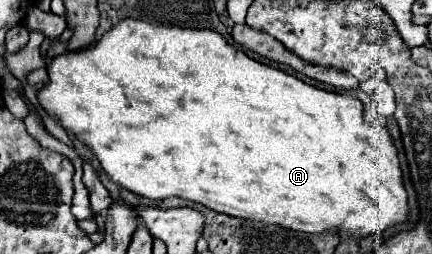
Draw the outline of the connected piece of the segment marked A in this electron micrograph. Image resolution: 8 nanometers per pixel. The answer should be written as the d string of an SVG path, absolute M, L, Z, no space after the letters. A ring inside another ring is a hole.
M125 18L109 32L105 32L91 50L79 50L79 54L59 54L49 60L47 66L49 82L45 82L37 90L39 108L53 120L57 120L67 132L73 132L79 142L83 142L91 154L99 160L103 172L117 186L131 190L149 200L163 200L169 196L179 196L185 200L199 202L215 212L247 218L251 222L267 222L279 224L289 230L319 234L323 230L339 230L345 236L369 236L379 234L395 224L401 224L407 218L407 192L401 182L401 168L397 150L387 128L381 126L365 126L363 108L357 98L351 94L337 94L305 84L303 80L285 74L277 68L265 66L235 46L231 46L219 32L215 30L193 30L179 26L157 26L149 22L141 22L135 18Z

